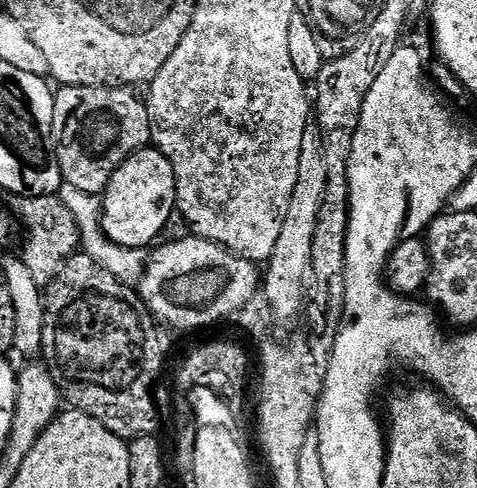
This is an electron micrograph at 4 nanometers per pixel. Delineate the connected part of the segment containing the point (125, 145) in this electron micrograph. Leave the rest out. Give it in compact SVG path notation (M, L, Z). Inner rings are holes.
M65 87L55 91L53 137L63 182L102 196L113 173L135 151L151 143L146 102L126 87Z

